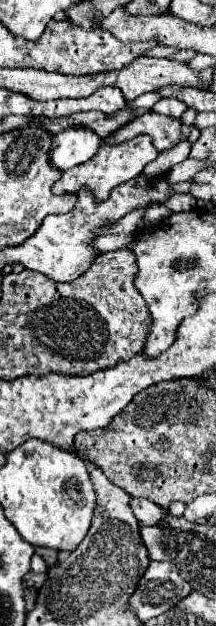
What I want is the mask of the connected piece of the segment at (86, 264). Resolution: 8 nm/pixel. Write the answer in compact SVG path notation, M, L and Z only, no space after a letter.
M146 176L134 178L132 182L118 186L108 200L100 202L100 206L96 206L96 202L92 202L92 198L88 198L88 194L84 194L82 190L70 212L44 218L42 226L36 230L36 234L32 234L32 238L34 236L50 238L50 278L58 282L72 282L78 276L82 276L98 256L98 252L94 250L94 240L98 238L96 232L102 226L116 224L124 214L128 214L134 208L150 206L154 202L164 202L170 194L172 194L172 186L164 178L146 178Z

